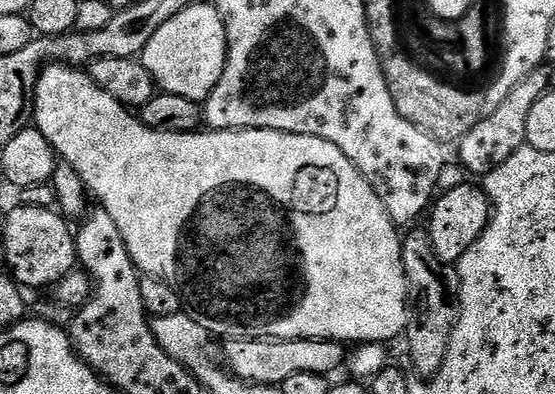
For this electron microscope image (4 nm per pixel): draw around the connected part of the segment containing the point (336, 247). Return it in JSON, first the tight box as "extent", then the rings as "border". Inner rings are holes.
{"extent":[32,63,410,343],"border":[[[51,63],[51,64],[49,64],[49,65],[47,65],[47,66],[46,66],[46,68],[45,68],[45,69],[43,69],[43,70],[42,70],[42,74],[40,74],[40,76],[38,76],[38,86],[37,86],[37,87],[36,87],[36,88],[35,88],[35,89],[34,89],[34,107],[33,107],[33,110],[32,110],[32,117],[33,117],[33,116],[34,116],[34,121],[33,121],[33,124],[34,124],[34,125],[35,125],[35,126],[36,126],[36,127],[37,127],[37,128],[38,128],[38,129],[39,129],[39,131],[40,131],[40,132],[41,132],[41,133],[42,133],[42,134],[43,134],[43,135],[44,135],[44,139],[48,139],[48,143],[49,143],[49,144],[50,144],[50,146],[52,146],[52,147],[53,147],[53,148],[54,148],[54,151],[55,151],[55,154],[57,154],[57,156],[58,156],[58,157],[59,157],[59,158],[61,158],[61,160],[64,160],[64,161],[67,161],[67,162],[68,162],[68,163],[69,163],[69,164],[70,164],[70,165],[71,165],[71,166],[72,166],[72,167],[73,167],[73,169],[74,169],[74,170],[75,170],[75,171],[77,171],[77,173],[78,173],[78,174],[79,174],[79,175],[80,175],[80,179],[84,179],[84,183],[85,183],[85,184],[86,184],[86,188],[87,188],[87,190],[89,190],[89,192],[90,192],[90,193],[91,193],[91,194],[92,194],[92,197],[93,197],[93,200],[94,200],[94,197],[95,197],[95,199],[96,199],[96,200],[98,200],[98,201],[95,201],[95,202],[97,202],[97,204],[98,204],[98,205],[99,205],[99,206],[101,206],[101,208],[104,208],[104,209],[106,209],[106,210],[107,210],[107,211],[108,211],[108,215],[112,215],[112,220],[113,220],[113,221],[115,221],[115,223],[116,223],[116,227],[120,227],[120,235],[124,235],[124,243],[125,243],[125,244],[126,244],[126,246],[127,246],[127,247],[128,247],[128,251],[129,251],[129,252],[130,252],[130,254],[131,254],[131,255],[132,255],[132,259],[133,259],[133,260],[134,260],[134,263],[135,263],[135,265],[137,265],[137,266],[138,266],[138,268],[139,268],[139,270],[141,270],[141,272],[142,272],[142,273],[143,273],[143,274],[146,274],[146,275],[149,275],[149,276],[151,276],[151,277],[158,277],[158,278],[160,278],[160,280],[162,280],[162,281],[166,281],[166,282],[167,282],[167,283],[168,283],[168,284],[169,284],[169,285],[171,285],[171,287],[173,287],[173,289],[174,289],[174,290],[176,290],[176,292],[177,292],[177,293],[178,293],[178,294],[179,294],[179,295],[180,295],[180,299],[181,299],[181,300],[182,300],[182,304],[183,304],[183,306],[184,306],[184,309],[185,309],[185,312],[187,312],[187,313],[189,313],[189,314],[190,314],[190,317],[191,317],[191,318],[192,318],[192,319],[193,319],[193,320],[194,320],[194,321],[195,321],[195,322],[196,322],[196,323],[200,323],[200,327],[204,327],[204,328],[205,328],[205,329],[206,329],[206,332],[207,332],[207,333],[209,333],[209,334],[211,334],[211,335],[213,335],[213,336],[214,336],[214,337],[215,337],[215,338],[218,338],[218,339],[241,339],[241,340],[244,340],[244,341],[260,341],[260,340],[263,340],[263,339],[265,339],[265,340],[267,340],[267,341],[287,341],[287,340],[288,340],[288,339],[312,339],[312,338],[313,338],[313,337],[314,337],[314,338],[316,338],[316,340],[318,340],[318,341],[341,341],[341,342],[343,342],[343,343],[351,343],[351,342],[350,342],[350,341],[354,341],[354,342],[353,342],[353,343],[390,343],[390,340],[392,340],[392,339],[393,339],[393,337],[398,337],[398,338],[401,338],[401,337],[402,337],[402,336],[403,336],[403,334],[405,334],[405,331],[406,331],[406,321],[407,321],[407,319],[408,319],[408,318],[409,318],[409,317],[410,317],[410,311],[409,311],[409,308],[408,308],[408,294],[407,294],[407,291],[406,291],[406,272],[405,272],[405,271],[404,271],[404,263],[403,263],[403,262],[402,262],[402,242],[403,242],[403,238],[402,238],[402,237],[401,237],[401,236],[400,236],[400,229],[399,229],[399,226],[397,226],[397,225],[395,225],[395,223],[394,223],[394,220],[393,220],[393,219],[391,219],[391,218],[390,218],[390,216],[389,216],[389,215],[388,215],[388,211],[387,211],[387,210],[386,210],[386,208],[385,208],[385,207],[384,207],[384,203],[380,203],[380,199],[379,199],[379,198],[378,198],[378,196],[377,196],[377,195],[376,195],[376,191],[375,191],[375,190],[374,190],[374,189],[373,189],[373,187],[371,187],[371,185],[370,185],[370,184],[369,184],[369,183],[367,183],[367,181],[366,181],[366,178],[365,178],[365,177],[363,177],[363,176],[362,176],[362,173],[361,173],[361,171],[360,171],[360,170],[358,170],[358,169],[357,169],[357,167],[356,167],[356,166],[355,166],[355,165],[353,165],[353,163],[351,163],[351,161],[350,161],[350,160],[349,160],[349,159],[347,159],[347,158],[346,158],[346,156],[345,156],[345,155],[344,155],[344,151],[340,151],[340,147],[336,147],[336,146],[335,146],[335,145],[333,145],[333,144],[332,144],[332,143],[328,143],[328,142],[327,142],[327,141],[325,141],[325,140],[324,140],[324,139],[316,139],[316,138],[315,138],[315,137],[309,137],[309,136],[308,136],[308,135],[296,135],[296,134],[295,134],[295,133],[281,133],[281,132],[280,132],[280,131],[272,131],[272,130],[271,130],[271,129],[219,129],[219,130],[217,130],[217,131],[195,131],[195,132],[193,132],[193,133],[169,133],[169,132],[168,132],[168,131],[164,131],[164,130],[163,130],[163,129],[153,129],[153,128],[152,128],[152,127],[148,127],[148,126],[147,126],[147,125],[146,125],[146,124],[144,124],[144,122],[142,122],[142,119],[141,119],[141,116],[138,116],[138,115],[135,115],[135,114],[134,114],[134,113],[133,113],[133,112],[131,112],[131,110],[130,110],[130,109],[129,109],[129,108],[126,108],[126,107],[125,107],[125,105],[122,105],[122,104],[120,104],[120,102],[118,102],[118,101],[117,101],[117,100],[116,100],[116,99],[114,99],[114,98],[113,98],[113,97],[112,97],[112,95],[110,95],[110,94],[109,94],[109,93],[108,93],[108,91],[104,91],[104,90],[102,90],[102,89],[101,89],[101,88],[100,88],[100,87],[99,87],[99,86],[98,86],[98,85],[97,85],[97,83],[95,83],[95,82],[94,82],[94,80],[93,80],[93,78],[92,78],[92,77],[91,77],[91,74],[90,74],[90,73],[89,73],[89,72],[86,72],[86,71],[83,71],[83,70],[82,70],[82,69],[81,69],[81,68],[78,68],[78,67],[71,67],[71,66],[69,66],[69,65],[64,65],[64,64],[61,64],[61,63]]]}

